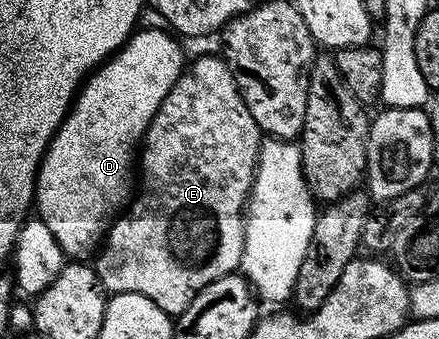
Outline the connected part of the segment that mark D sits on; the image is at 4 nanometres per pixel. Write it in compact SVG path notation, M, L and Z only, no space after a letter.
M149 26L141 30L135 31L109 60L102 61L87 75L61 126L55 130L54 137L42 156L42 165L38 168L37 219L45 222L48 230L56 234L56 242L60 242L63 253L70 258L93 257L105 241L111 224L129 205L136 184L136 157L140 145L146 139L146 131L160 102L164 102L184 71L182 48L169 31Z

